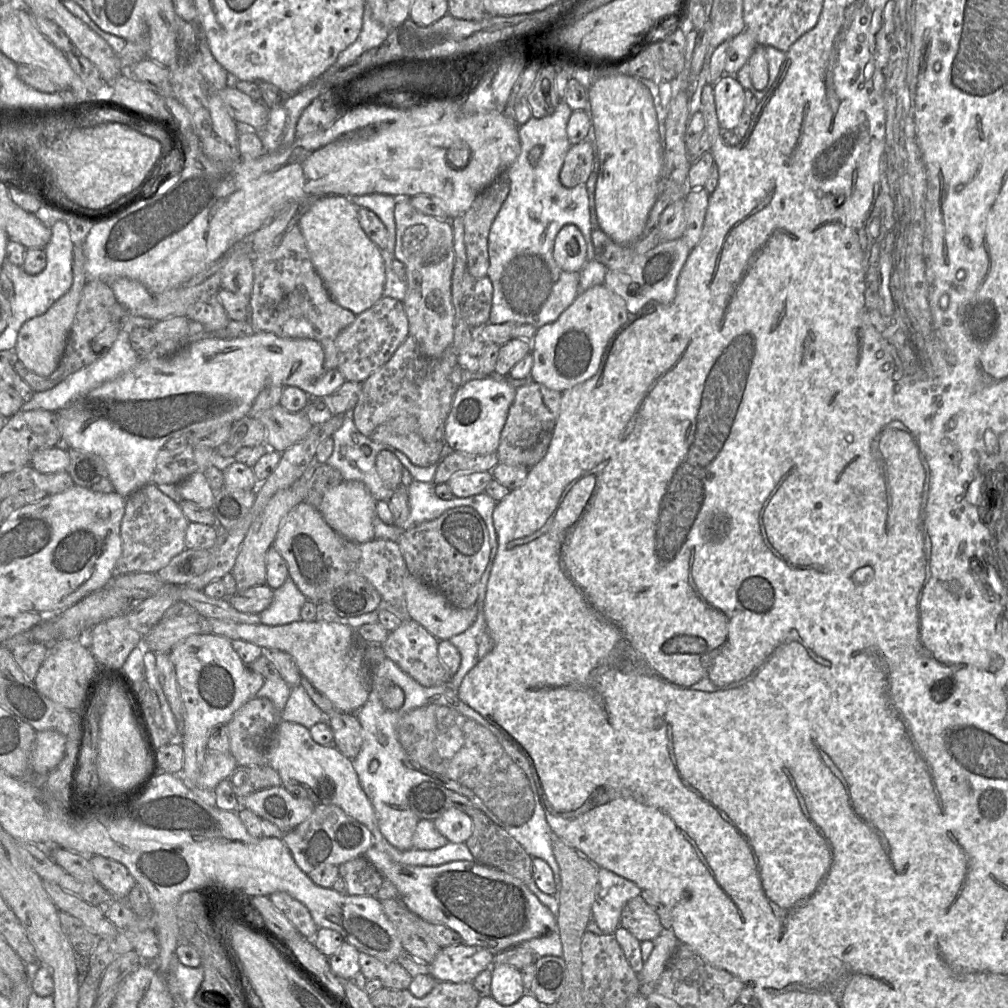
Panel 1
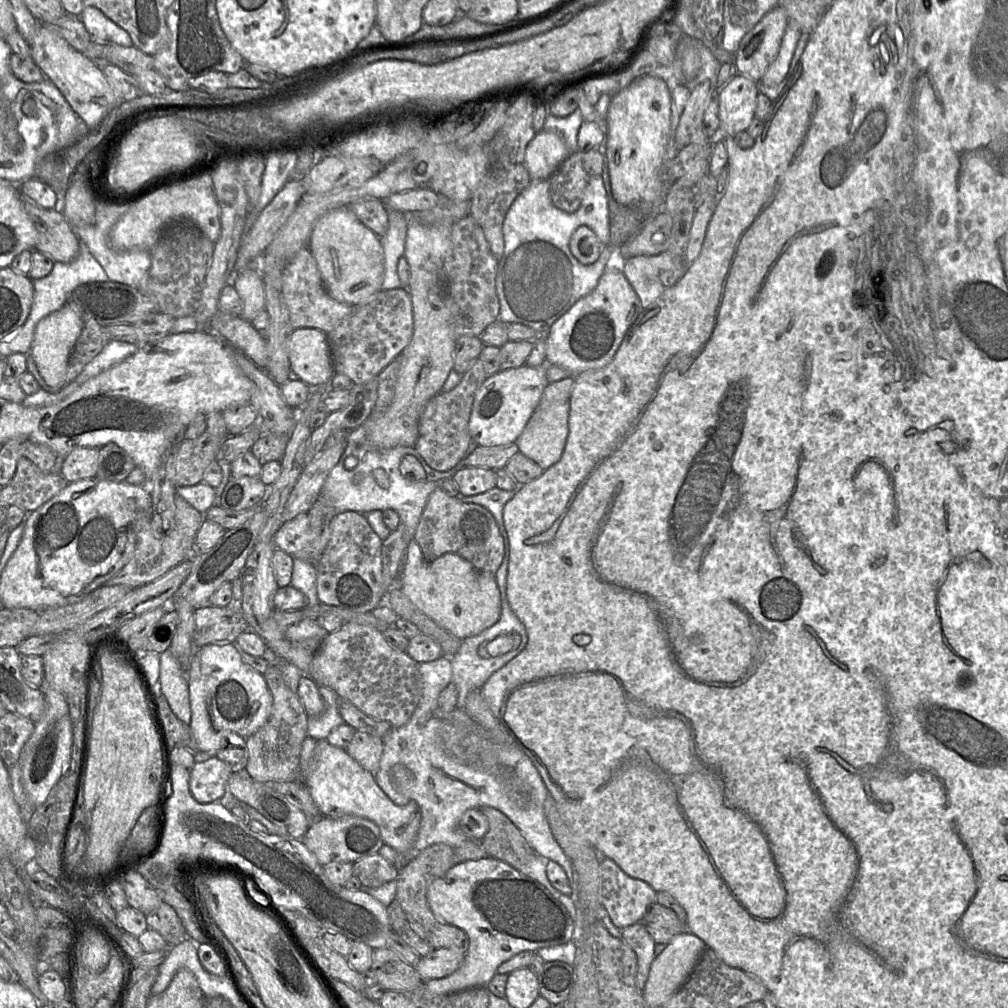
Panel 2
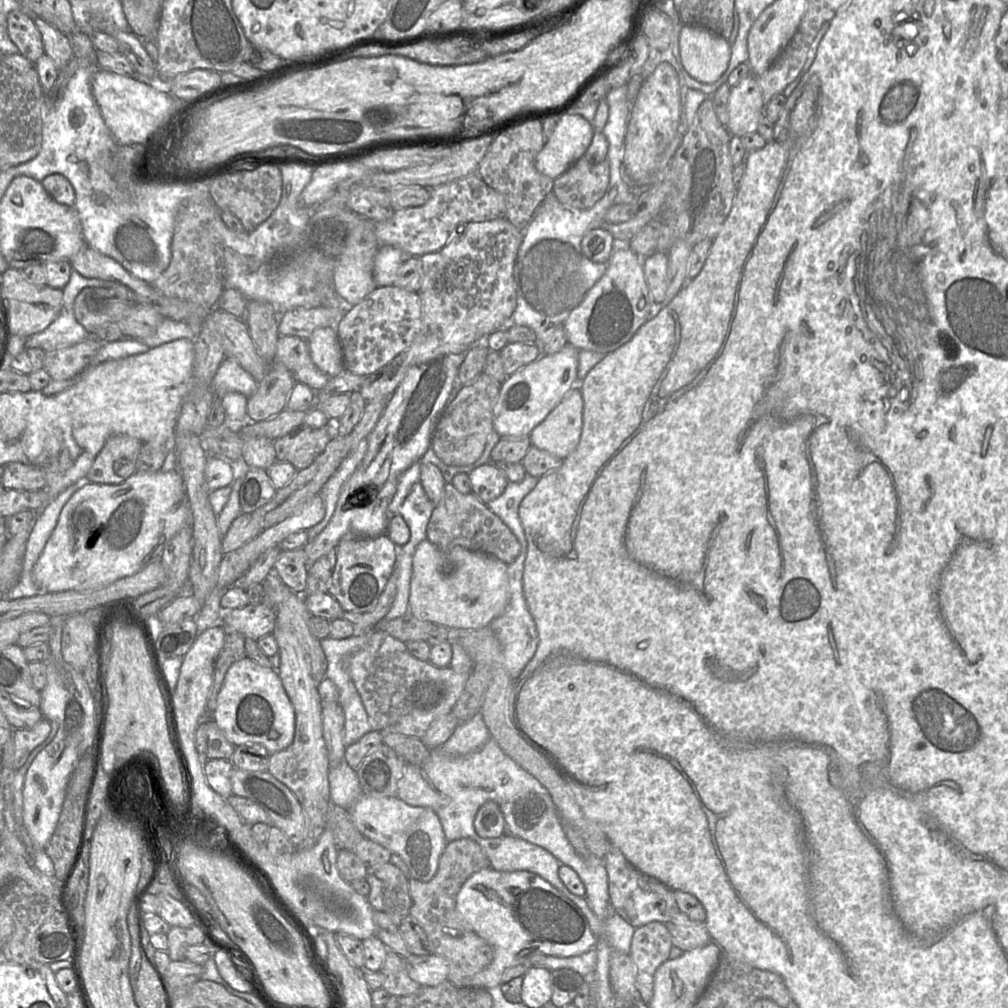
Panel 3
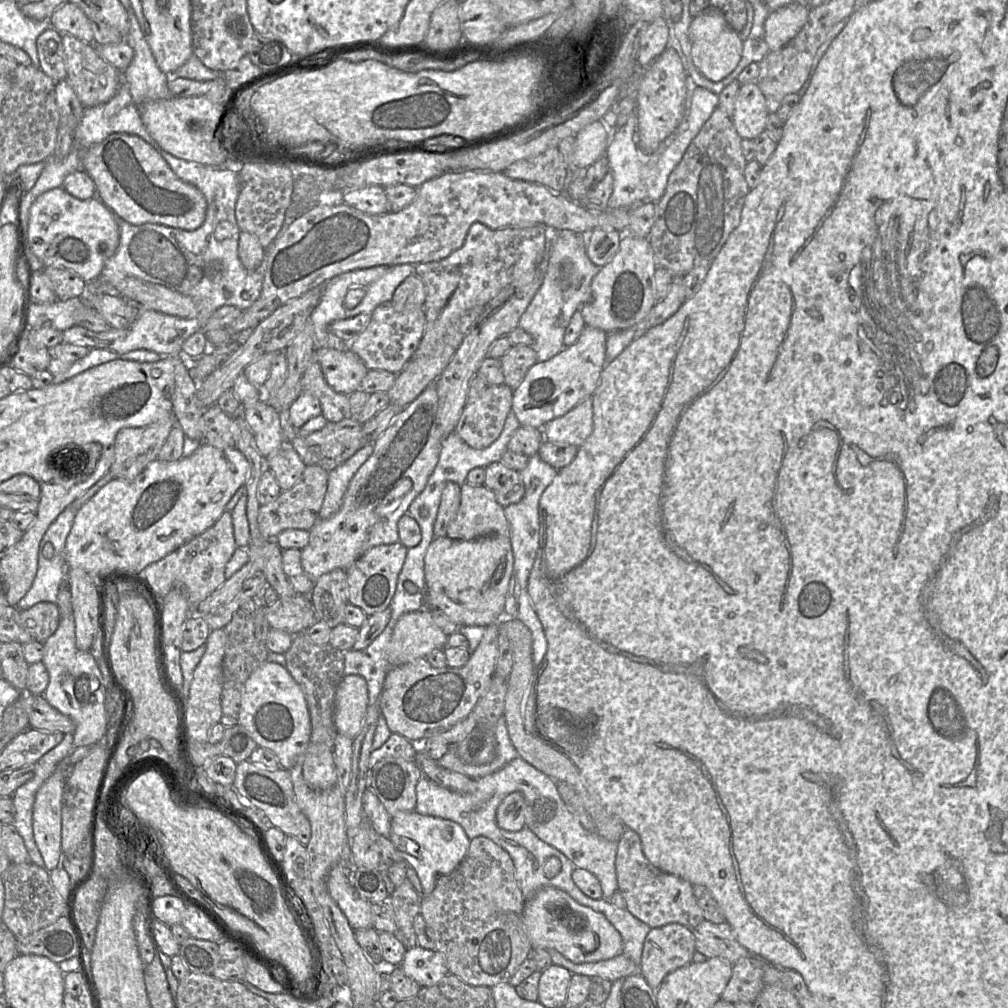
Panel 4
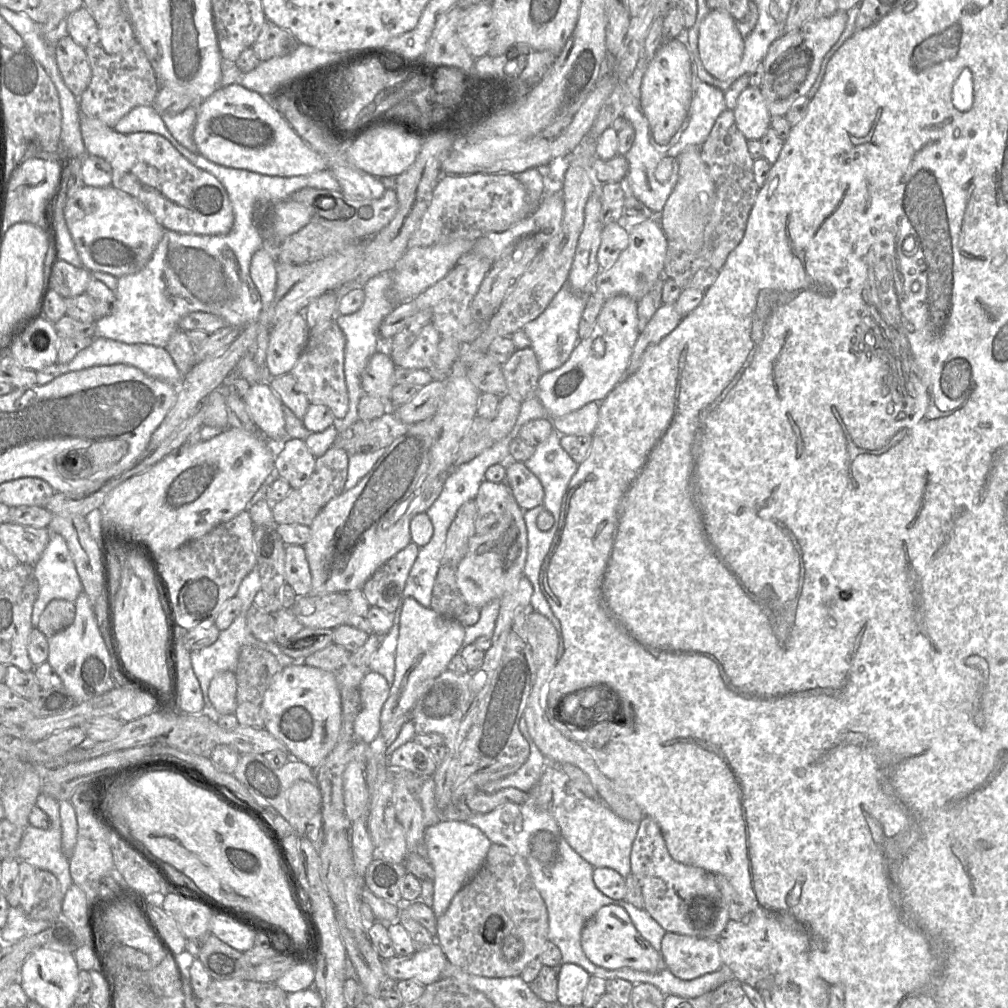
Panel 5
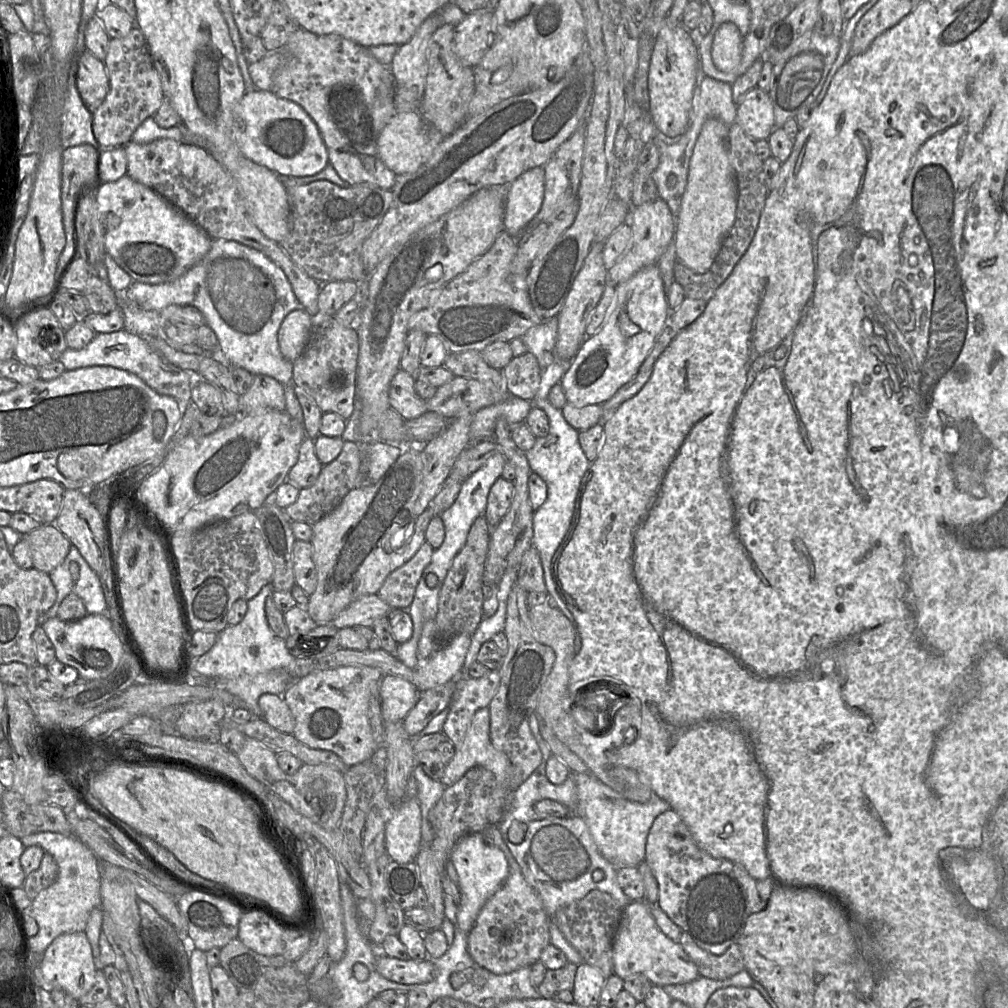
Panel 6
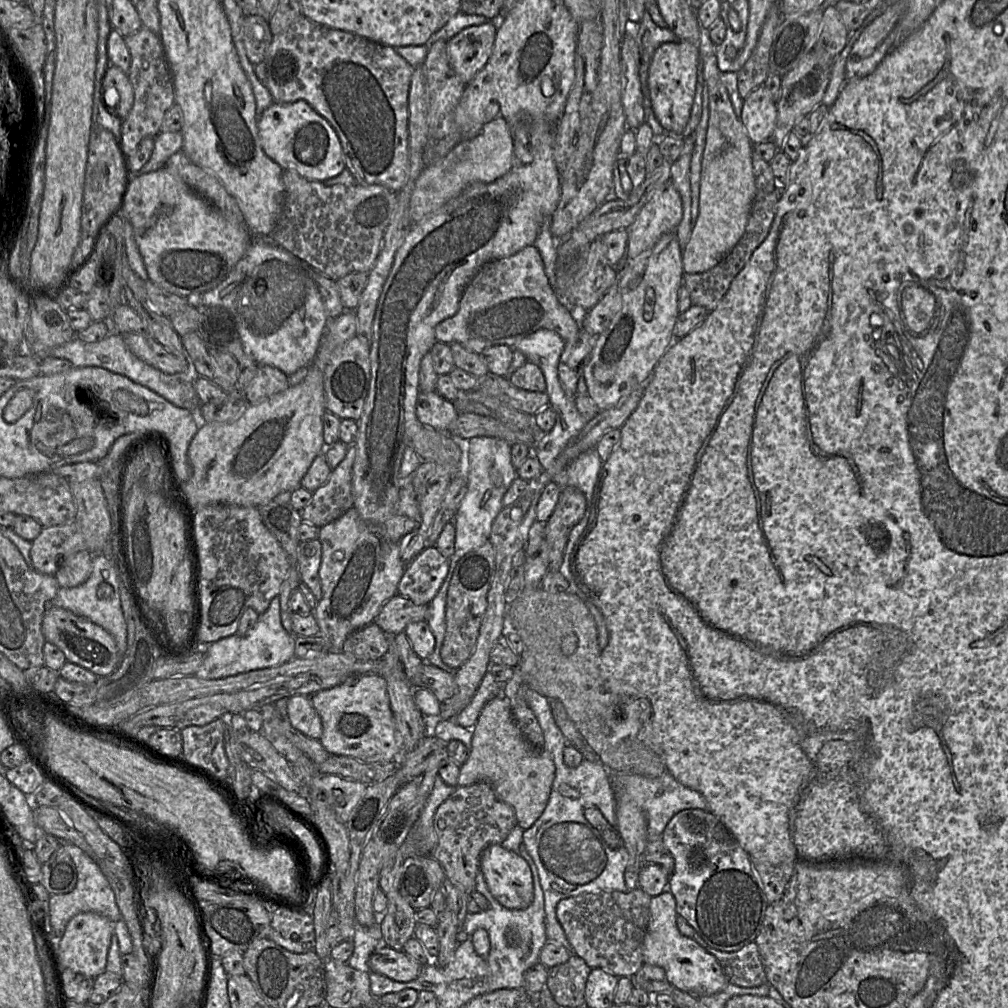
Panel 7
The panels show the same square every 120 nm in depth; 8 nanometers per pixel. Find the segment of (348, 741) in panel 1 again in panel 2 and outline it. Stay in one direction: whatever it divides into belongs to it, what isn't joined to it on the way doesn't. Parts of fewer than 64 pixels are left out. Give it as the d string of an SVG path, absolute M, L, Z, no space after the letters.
M356 730L345 751L365 770L374 774L380 767L383 749L382 738Z

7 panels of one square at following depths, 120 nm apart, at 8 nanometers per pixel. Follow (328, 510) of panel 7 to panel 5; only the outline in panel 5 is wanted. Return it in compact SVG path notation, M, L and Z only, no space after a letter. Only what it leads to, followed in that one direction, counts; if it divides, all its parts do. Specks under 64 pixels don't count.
M331 447L318 457L315 469L309 480L302 487L292 489L281 501L271 506L273 519L277 525L302 524L310 526L314 518L333 498L345 491L350 455L341 448Z

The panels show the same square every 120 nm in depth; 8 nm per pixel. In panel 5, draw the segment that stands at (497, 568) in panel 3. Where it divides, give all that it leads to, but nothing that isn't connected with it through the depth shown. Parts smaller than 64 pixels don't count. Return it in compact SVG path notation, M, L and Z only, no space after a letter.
M512 497L499 522L484 534L474 535L456 570L457 586L468 605L483 608L490 601L502 598L516 585L527 559L528 535L524 510Z

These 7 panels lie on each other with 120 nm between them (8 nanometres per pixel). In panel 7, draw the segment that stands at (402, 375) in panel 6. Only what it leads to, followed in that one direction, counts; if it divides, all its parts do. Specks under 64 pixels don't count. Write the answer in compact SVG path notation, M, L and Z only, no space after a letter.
M420 391L416 405L416 416L424 426L448 432L450 425L458 415L459 412L453 401L445 400L436 392Z

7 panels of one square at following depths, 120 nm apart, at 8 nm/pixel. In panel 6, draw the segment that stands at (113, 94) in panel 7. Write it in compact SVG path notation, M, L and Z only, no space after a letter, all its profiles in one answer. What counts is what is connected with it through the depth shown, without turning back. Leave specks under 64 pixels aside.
M88 50L81 51L75 61L75 85L88 107L95 110L105 99L110 89L105 64Z

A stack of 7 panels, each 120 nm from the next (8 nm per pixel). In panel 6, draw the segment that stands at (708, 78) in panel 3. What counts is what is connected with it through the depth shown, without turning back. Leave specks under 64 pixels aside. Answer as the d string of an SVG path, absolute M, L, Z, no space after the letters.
M730 22L722 23L713 35L711 57L715 67L722 72L730 72L741 59L742 41L738 28Z

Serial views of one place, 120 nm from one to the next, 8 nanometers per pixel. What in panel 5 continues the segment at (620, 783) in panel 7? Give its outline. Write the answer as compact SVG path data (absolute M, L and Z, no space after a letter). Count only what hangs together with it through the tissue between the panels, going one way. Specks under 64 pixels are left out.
M548 764L539 783L550 784L552 798L546 809L555 818L561 834L568 844L594 868L610 868L626 878L631 874L630 855L639 823L624 820L602 801L586 797L571 782L568 775L557 767Z

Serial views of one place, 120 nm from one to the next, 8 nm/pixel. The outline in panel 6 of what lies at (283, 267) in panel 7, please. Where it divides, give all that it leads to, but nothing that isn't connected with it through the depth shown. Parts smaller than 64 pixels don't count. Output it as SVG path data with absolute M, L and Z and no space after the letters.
M213 239L210 250L208 253L195 265L193 265L185 274L177 278L174 281L162 283L162 284L145 284L142 282L132 282L132 284L127 288L128 298L135 303L135 307L122 307L124 313L124 329L127 332L132 334L139 335L143 338L153 338L153 337L162 337L164 336L164 328L167 324L163 323L161 318L161 310L170 306L170 305L190 305L197 308L205 317L206 323L212 328L215 332L218 339L218 350L221 359L226 362L231 367L240 367L249 371L252 375L267 375L275 378L282 384L292 382L293 377L293 365L294 362L287 360L281 353L278 343L278 331L281 326L281 323L285 317L295 310L305 309L303 305L299 302L295 296L292 286L285 275L284 271L270 258L268 258L262 252L241 244L236 241L223 240L223 239Z

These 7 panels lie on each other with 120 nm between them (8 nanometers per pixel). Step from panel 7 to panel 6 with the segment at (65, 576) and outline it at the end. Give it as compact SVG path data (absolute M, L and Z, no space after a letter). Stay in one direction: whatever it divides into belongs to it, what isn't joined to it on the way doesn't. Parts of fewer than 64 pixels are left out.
M45 524L26 534L21 539L28 542L33 568L49 573L61 564L72 544L55 524Z

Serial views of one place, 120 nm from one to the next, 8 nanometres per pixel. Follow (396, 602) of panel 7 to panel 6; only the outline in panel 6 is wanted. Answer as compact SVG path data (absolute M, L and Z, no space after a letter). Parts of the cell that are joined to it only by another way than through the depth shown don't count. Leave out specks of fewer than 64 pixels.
M377 594L365 595L342 610L331 625L337 629L351 626L371 628L378 619L387 617L392 609Z

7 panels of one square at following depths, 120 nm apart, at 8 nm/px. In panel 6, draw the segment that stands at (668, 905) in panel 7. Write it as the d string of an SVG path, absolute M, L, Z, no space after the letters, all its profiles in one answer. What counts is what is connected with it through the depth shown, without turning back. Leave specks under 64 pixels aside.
M634 901L626 905L613 937L614 975L626 979L633 975L646 976L653 985L663 987L684 984L700 978L696 964L690 959L678 941L668 938L658 927L651 905Z

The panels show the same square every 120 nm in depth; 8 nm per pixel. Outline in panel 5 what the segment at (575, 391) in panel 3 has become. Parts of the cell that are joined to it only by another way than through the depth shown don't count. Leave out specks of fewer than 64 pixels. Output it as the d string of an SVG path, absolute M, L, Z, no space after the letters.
M589 402L581 408L552 419L553 430L562 435L592 435L599 419L599 402Z

